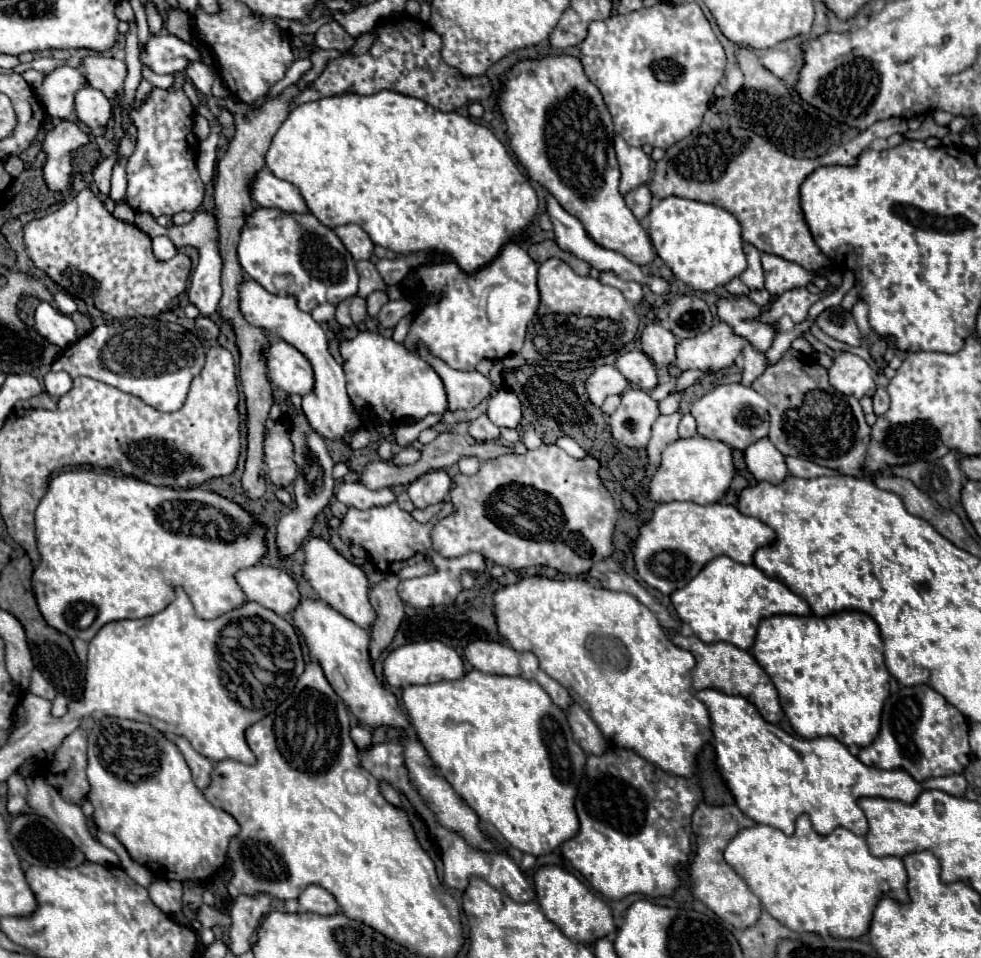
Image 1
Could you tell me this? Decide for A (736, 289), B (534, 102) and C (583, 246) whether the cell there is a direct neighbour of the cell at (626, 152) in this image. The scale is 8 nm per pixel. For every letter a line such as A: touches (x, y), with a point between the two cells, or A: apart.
A: apart
B: touches (618, 166)
C: apart

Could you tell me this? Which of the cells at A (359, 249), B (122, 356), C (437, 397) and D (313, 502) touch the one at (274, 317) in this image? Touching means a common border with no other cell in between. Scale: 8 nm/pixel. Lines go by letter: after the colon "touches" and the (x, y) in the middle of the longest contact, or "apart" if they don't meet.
A: apart
B: apart
C: touches (347, 393)
D: touches (312, 427)

